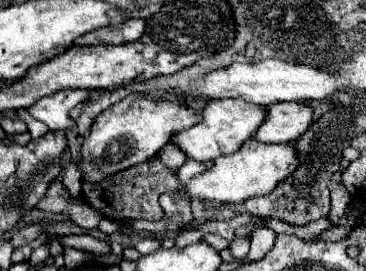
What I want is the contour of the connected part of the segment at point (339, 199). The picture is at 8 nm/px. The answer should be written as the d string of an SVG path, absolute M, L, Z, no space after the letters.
M340 183L339 188L331 192L331 210L328 213L328 221L330 221L332 227L340 225L346 209L348 209L348 205L350 205L350 195L344 189L344 185Z

